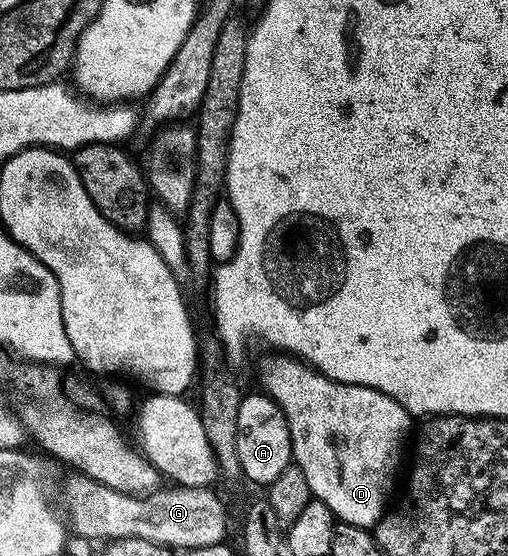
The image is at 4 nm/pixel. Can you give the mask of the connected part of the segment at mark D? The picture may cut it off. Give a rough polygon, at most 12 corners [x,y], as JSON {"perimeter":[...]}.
{"perimeter":[[285,353],[258,370],[311,495],[388,509],[412,416]]}

